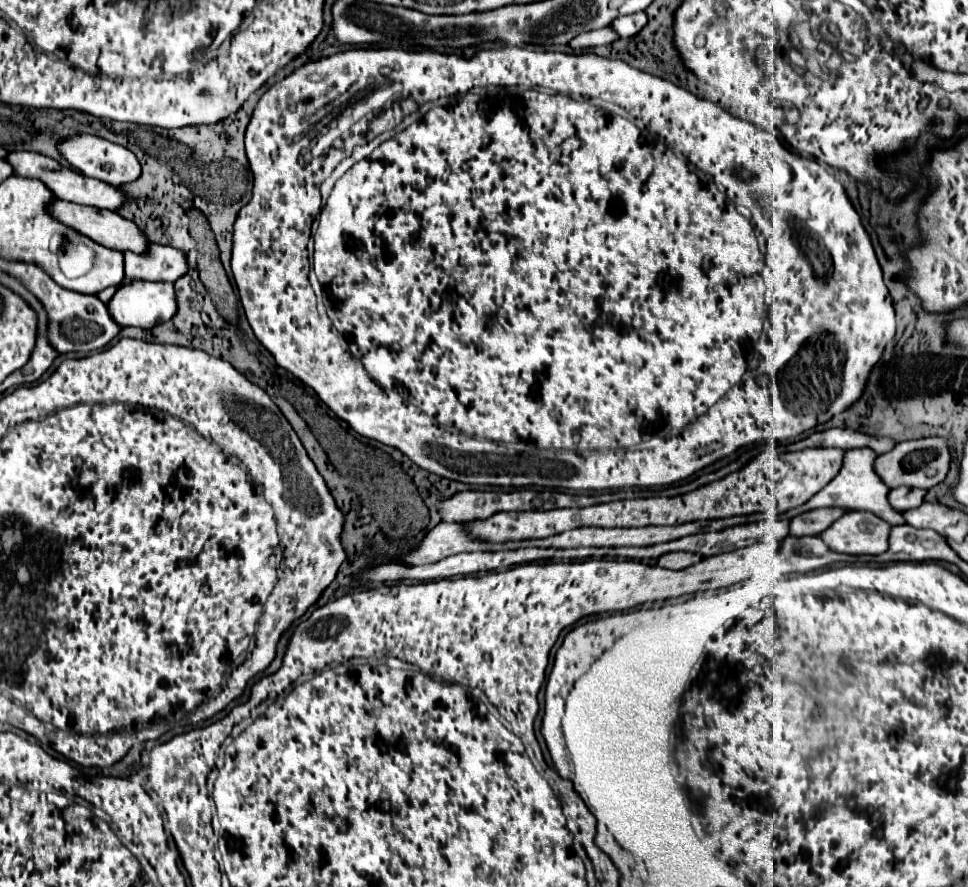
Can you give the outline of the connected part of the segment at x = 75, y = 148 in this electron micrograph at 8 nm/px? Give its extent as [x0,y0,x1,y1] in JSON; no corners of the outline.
[58,133,140,187]

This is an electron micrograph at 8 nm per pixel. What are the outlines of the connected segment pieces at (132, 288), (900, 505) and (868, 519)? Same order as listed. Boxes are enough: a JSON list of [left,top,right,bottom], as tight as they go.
[[108,281,176,329],[888,487,926,511],[820,511,890,555]]

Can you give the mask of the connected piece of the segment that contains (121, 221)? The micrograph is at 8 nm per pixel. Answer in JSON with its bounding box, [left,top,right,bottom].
[48,199,148,253]

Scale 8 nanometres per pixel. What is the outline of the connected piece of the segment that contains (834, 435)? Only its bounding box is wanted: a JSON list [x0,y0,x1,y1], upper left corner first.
[804,429,894,453]

